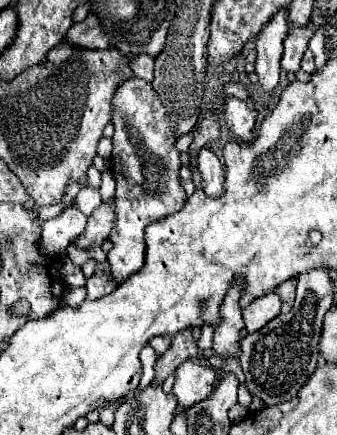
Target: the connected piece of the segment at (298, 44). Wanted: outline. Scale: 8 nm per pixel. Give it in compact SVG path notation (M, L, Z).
M308 24L306 28L292 28L284 42L284 56L282 56L282 70L284 72L298 72L302 54L308 50L308 42L314 36L314 26Z

